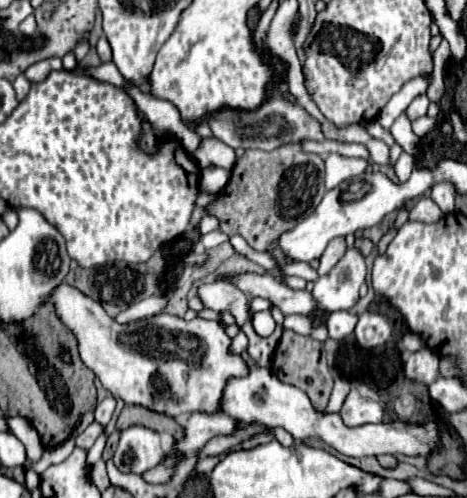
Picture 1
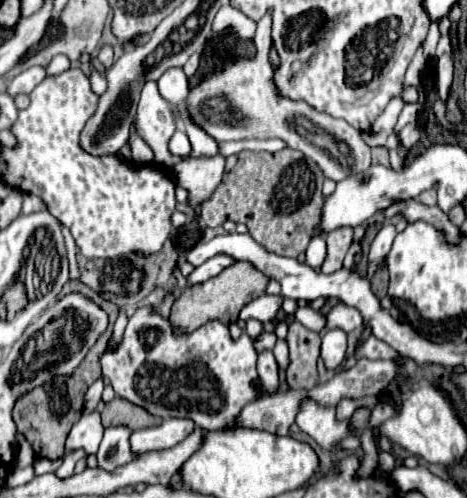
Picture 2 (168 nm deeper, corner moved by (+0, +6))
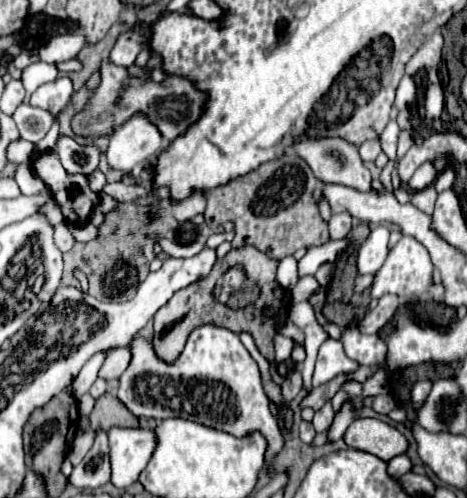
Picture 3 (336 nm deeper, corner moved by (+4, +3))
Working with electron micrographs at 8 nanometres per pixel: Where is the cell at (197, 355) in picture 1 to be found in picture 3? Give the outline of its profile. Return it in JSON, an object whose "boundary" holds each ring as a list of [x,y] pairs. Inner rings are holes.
{"boundary":[[[201,325],[191,333],[185,351],[173,365],[161,363],[145,337],[133,339],[129,349],[133,359],[125,375],[121,375],[117,397],[135,417],[183,417],[235,437],[249,437],[257,431],[267,441],[265,471],[273,475],[271,461],[283,449],[283,433],[279,431],[279,421],[269,411],[259,367],[237,333],[215,325]]]}

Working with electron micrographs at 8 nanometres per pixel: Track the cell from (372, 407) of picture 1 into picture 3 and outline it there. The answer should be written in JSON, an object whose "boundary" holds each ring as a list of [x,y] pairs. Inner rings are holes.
{"boundary":[[[325,403],[319,411],[315,411],[315,415],[313,415],[313,427],[315,427],[315,431],[317,433],[323,433],[323,431],[327,431],[329,429],[329,423],[333,421],[333,415],[335,415],[335,411],[333,411],[333,407],[331,407],[331,403]]]}

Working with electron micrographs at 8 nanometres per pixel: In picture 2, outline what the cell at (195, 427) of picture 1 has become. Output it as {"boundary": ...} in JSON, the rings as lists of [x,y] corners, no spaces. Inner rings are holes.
{"boundary":[[[169,418],[161,426],[135,430],[131,436],[133,452],[145,454],[151,450],[173,448],[177,442],[185,440],[185,436],[189,436],[193,430],[195,430],[193,420],[185,420],[185,418]]]}

